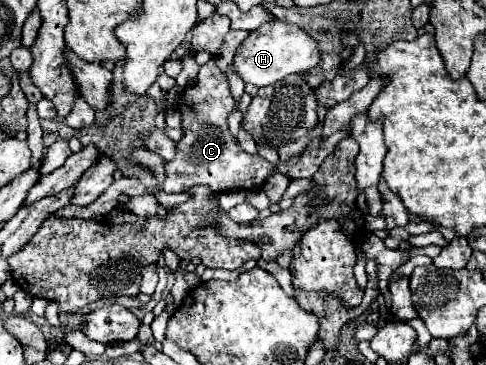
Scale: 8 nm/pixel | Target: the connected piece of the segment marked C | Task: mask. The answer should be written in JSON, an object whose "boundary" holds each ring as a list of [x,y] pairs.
{"boundary":[[[210,59],[206,65],[200,67],[196,83],[182,89],[178,99],[184,135],[178,141],[176,157],[166,163],[166,179],[162,183],[162,189],[166,193],[182,193],[194,185],[210,185],[216,193],[222,193],[226,189],[256,189],[262,187],[272,177],[272,173],[280,173],[290,179],[308,179],[318,171],[330,151],[334,151],[334,147],[350,135],[346,129],[334,131],[328,139],[322,139],[320,147],[306,147],[300,155],[288,157],[286,161],[278,159],[276,163],[270,163],[258,153],[246,153],[236,143],[228,129],[228,115],[234,109],[236,101],[228,91],[228,79],[216,67],[216,59]]]}

